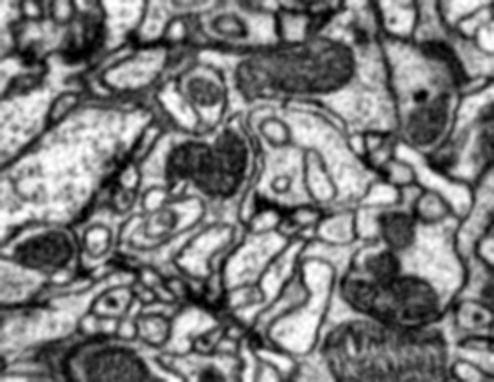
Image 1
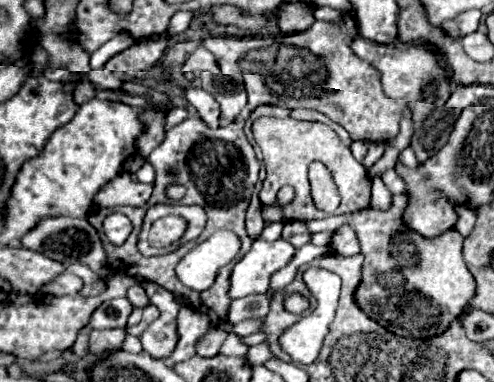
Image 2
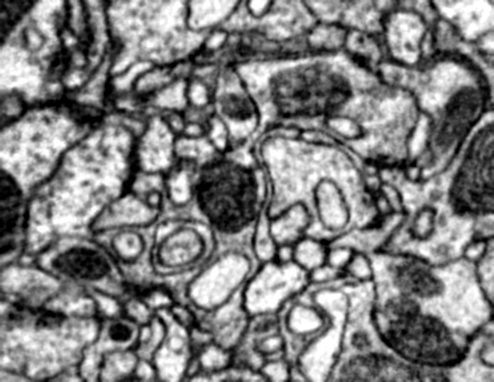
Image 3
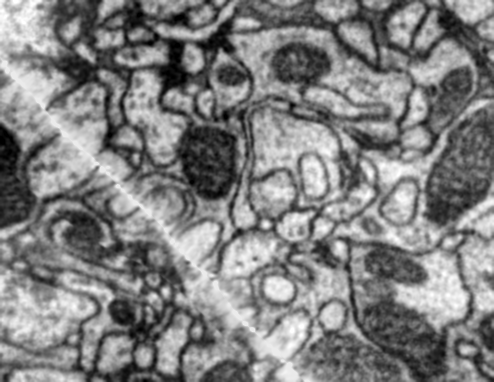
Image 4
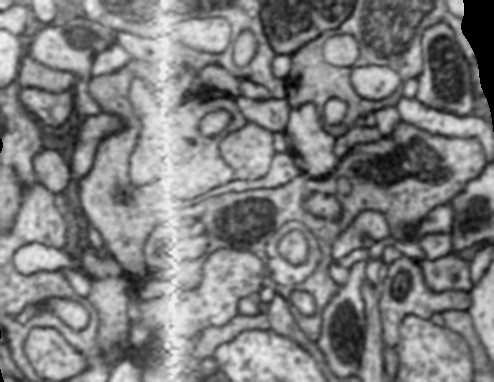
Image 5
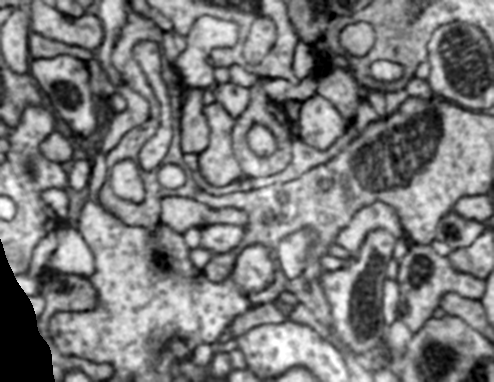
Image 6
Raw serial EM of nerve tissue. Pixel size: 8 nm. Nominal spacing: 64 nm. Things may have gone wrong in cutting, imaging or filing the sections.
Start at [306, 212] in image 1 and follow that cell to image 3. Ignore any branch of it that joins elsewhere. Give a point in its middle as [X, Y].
[429, 314]

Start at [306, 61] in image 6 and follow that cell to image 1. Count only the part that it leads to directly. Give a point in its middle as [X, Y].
[338, 228]

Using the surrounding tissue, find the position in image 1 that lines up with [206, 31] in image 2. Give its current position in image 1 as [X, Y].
[208, 41]

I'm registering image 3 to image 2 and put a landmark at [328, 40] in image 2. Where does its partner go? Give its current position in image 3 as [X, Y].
[356, 62]

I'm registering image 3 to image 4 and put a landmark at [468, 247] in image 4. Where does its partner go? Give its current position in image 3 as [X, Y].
[493, 258]

